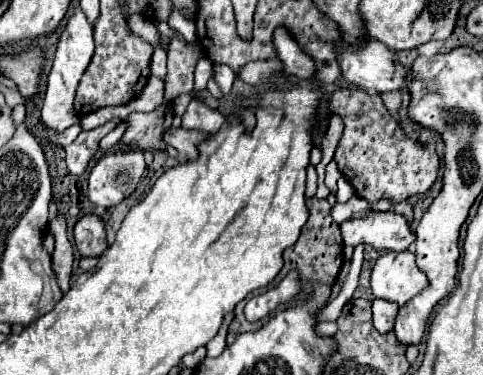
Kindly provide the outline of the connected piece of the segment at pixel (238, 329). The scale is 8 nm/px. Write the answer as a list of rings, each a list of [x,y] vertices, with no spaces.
[[[246,299],[240,301],[240,305],[234,309],[234,319],[228,327],[228,333],[234,333],[234,335],[240,335],[240,333],[246,333],[246,331],[258,331],[260,325],[258,321],[256,323],[248,323],[246,317],[244,317],[244,305],[246,305]]]

